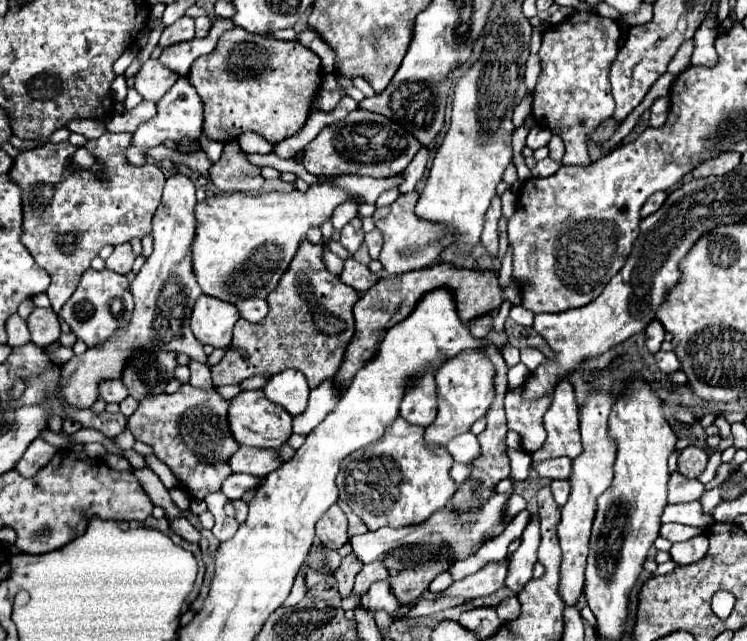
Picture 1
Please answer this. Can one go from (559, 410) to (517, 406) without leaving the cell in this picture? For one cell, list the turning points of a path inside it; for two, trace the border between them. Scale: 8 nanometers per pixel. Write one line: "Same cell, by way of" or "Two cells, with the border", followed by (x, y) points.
Two cells, with the border (532, 454), (534, 451), (538, 451), (547, 439), (543, 418), (552, 404), (552, 397)

